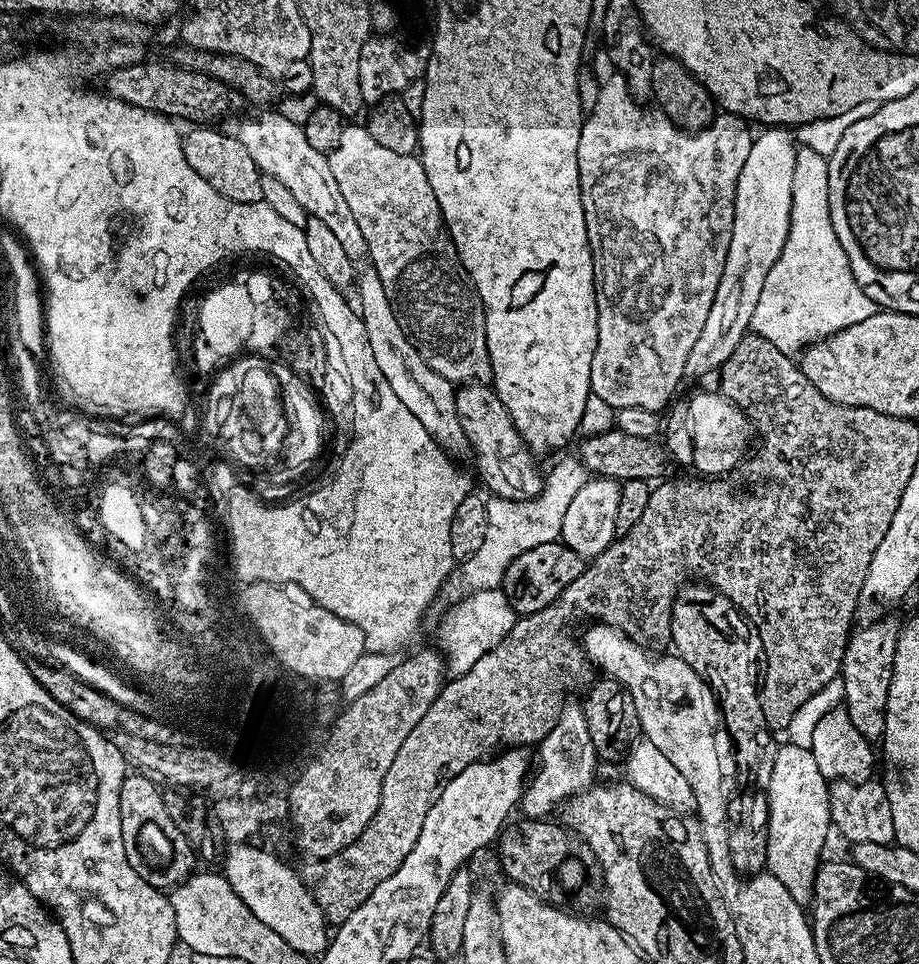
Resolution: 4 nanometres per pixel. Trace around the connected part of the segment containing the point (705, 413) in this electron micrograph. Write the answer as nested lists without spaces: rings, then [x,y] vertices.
[[[719,391],[696,392],[687,401],[688,423],[693,434],[693,462],[691,467],[704,478],[720,478],[749,455],[748,443],[753,443],[754,429],[746,414]]]

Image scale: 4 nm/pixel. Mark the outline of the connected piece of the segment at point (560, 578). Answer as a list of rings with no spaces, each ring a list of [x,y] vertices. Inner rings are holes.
[[[561,542],[536,546],[510,562],[502,585],[504,597],[510,602],[517,617],[534,614],[554,603],[562,590],[566,590],[566,586],[570,586],[570,582],[574,582],[574,578],[582,574],[585,563],[584,558]]]

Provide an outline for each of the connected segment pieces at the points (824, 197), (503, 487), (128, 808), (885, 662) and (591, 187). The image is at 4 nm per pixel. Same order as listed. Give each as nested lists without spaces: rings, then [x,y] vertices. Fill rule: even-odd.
[[[874,100],[858,102],[858,106],[846,110],[846,114],[808,120],[795,129],[796,144],[801,149],[809,148],[811,152],[801,151],[794,162],[789,234],[781,256],[766,276],[751,323],[759,336],[766,338],[766,342],[774,342],[774,346],[783,352],[799,353],[817,340],[825,340],[838,330],[854,326],[873,314],[872,299],[865,296],[864,288],[854,282],[854,274],[848,270],[846,250],[840,248],[838,234],[832,232],[830,202],[825,185],[818,184],[818,168],[827,169],[828,157],[834,154],[838,142],[842,142],[842,134],[846,134],[854,122],[874,114],[877,107]]]
[[[484,382],[459,385],[456,388],[456,409],[458,422],[462,422],[471,455],[476,455],[480,480],[489,488],[488,492],[493,496],[508,499],[534,499],[544,487],[542,468],[540,472],[536,465],[537,457],[522,438],[522,434],[518,434],[495,388]]]
[[[147,774],[135,775],[125,775],[120,791],[122,842],[126,846],[126,858],[150,886],[171,890],[177,884],[184,883],[197,867],[196,856],[192,853],[193,845],[170,818],[165,797],[162,792],[160,796],[156,789],[157,781]]]
[[[868,622],[857,627],[849,635],[844,651],[844,664],[840,667],[840,676],[844,682],[843,707],[848,709],[850,722],[854,722],[858,734],[862,734],[870,742],[879,741],[883,737],[886,726],[886,702],[894,670],[898,628],[897,625],[884,623]]]
[[[617,74],[603,81],[600,86],[598,100],[594,102],[594,108],[586,113],[584,125],[578,138],[578,178],[580,179],[580,193],[582,194],[582,210],[586,214],[586,234],[588,235],[588,245],[592,251],[592,261],[594,262],[594,274],[596,275],[596,305],[598,306],[598,346],[594,346],[594,362],[590,366],[590,382],[592,383],[591,395],[596,396],[604,404],[609,404],[612,410],[624,407],[644,407],[646,410],[659,413],[667,409],[673,401],[672,394],[680,382],[685,379],[684,367],[686,358],[689,357],[690,350],[693,349],[694,342],[698,339],[698,334],[705,325],[706,314],[713,305],[714,296],[718,291],[718,282],[721,281],[723,266],[726,263],[726,254],[729,253],[731,231],[734,227],[734,204],[735,191],[738,187],[738,176],[745,165],[746,158],[749,157],[750,148],[754,139],[754,132],[751,132],[749,121],[736,116],[733,112],[724,112],[711,120],[706,127],[699,132],[693,132],[694,138],[688,140],[688,152],[696,152],[696,164],[704,164],[704,172],[700,172],[700,196],[692,196],[688,192],[688,208],[680,212],[672,212],[672,208],[664,208],[664,200],[668,200],[668,192],[664,192],[664,160],[656,156],[652,160],[652,152],[640,160],[636,152],[632,152],[632,144],[636,140],[684,140],[684,129],[677,128],[670,117],[665,112],[657,110],[655,107],[646,108],[641,101],[631,96],[627,88],[627,80]]]

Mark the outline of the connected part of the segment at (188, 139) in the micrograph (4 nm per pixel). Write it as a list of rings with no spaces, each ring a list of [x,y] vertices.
[[[192,126],[182,136],[182,154],[186,154],[186,162],[194,169],[194,174],[206,178],[218,194],[230,198],[234,202],[253,204],[262,200],[262,173],[260,167],[250,158],[246,146],[238,142],[231,131],[219,132],[216,126]]]

